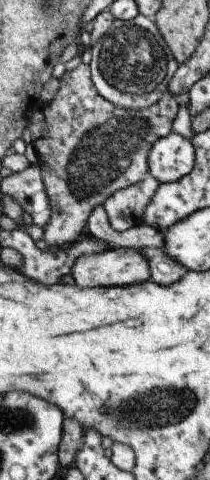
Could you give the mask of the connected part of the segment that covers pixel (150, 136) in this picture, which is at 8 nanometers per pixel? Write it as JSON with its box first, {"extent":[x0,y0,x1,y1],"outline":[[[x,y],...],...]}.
{"extent":[27,60,178,249],"outline":[[[87,60],[82,61],[71,71],[64,71],[58,79],[59,89],[51,101],[38,101],[32,108],[27,131],[31,133],[31,145],[37,153],[38,166],[42,182],[48,197],[50,216],[42,227],[41,239],[50,249],[59,248],[67,243],[74,243],[85,227],[87,217],[95,205],[102,204],[114,191],[141,181],[147,174],[147,153],[151,146],[171,132],[171,121],[177,113],[178,101],[167,90],[161,99],[145,109],[121,109],[105,101],[95,91],[90,78]]]}

